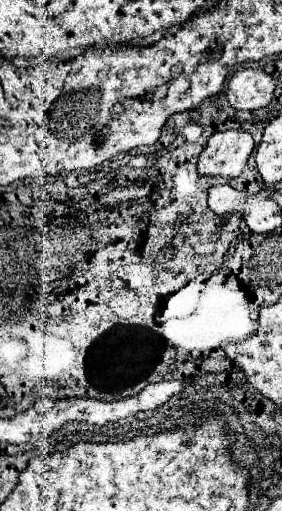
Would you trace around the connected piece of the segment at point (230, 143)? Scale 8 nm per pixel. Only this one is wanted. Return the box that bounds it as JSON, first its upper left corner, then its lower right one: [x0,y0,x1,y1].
[199,131,253,177]

